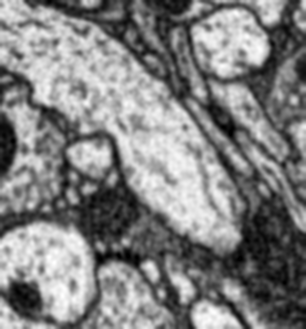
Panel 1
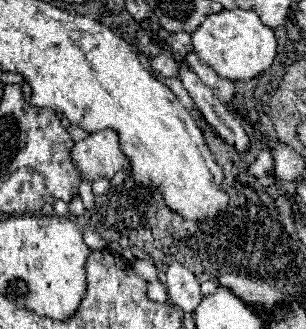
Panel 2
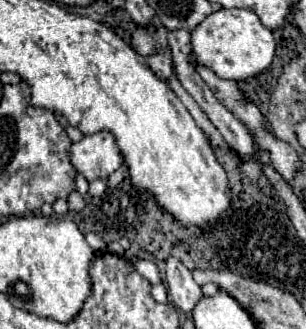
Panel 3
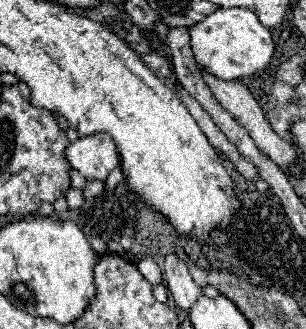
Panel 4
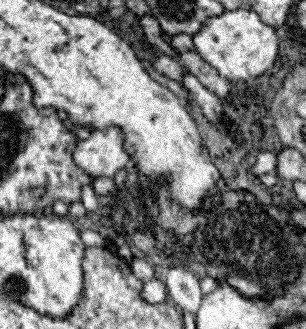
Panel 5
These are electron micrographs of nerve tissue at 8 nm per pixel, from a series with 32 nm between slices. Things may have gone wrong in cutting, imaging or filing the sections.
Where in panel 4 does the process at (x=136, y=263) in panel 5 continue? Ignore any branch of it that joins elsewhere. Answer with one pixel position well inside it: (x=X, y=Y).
(x=150, y=270)

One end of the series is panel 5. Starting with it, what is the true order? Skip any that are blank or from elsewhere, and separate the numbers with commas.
5, 2, 3, 4, 1

